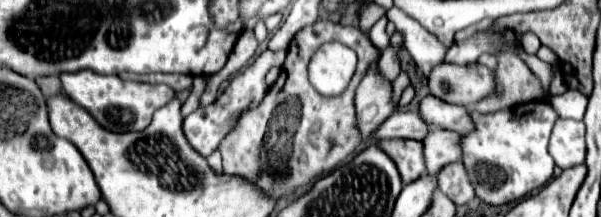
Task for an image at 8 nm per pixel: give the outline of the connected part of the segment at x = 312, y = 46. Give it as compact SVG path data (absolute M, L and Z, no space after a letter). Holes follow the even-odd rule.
M319 20L295 34L289 44L289 52L275 86L269 88L259 106L243 112L231 134L223 138L219 150L223 154L223 172L241 174L243 178L263 186L277 200L283 196L295 198L293 194L303 194L317 178L329 174L335 166L349 160L359 148L359 130L355 130L355 90L369 68L375 62L379 50L373 42L355 26L343 26L329 20ZM343 40L345 46L359 52L357 74L353 76L349 88L341 96L321 96L307 80L307 64L323 42ZM301 104L301 118L299 118Z

